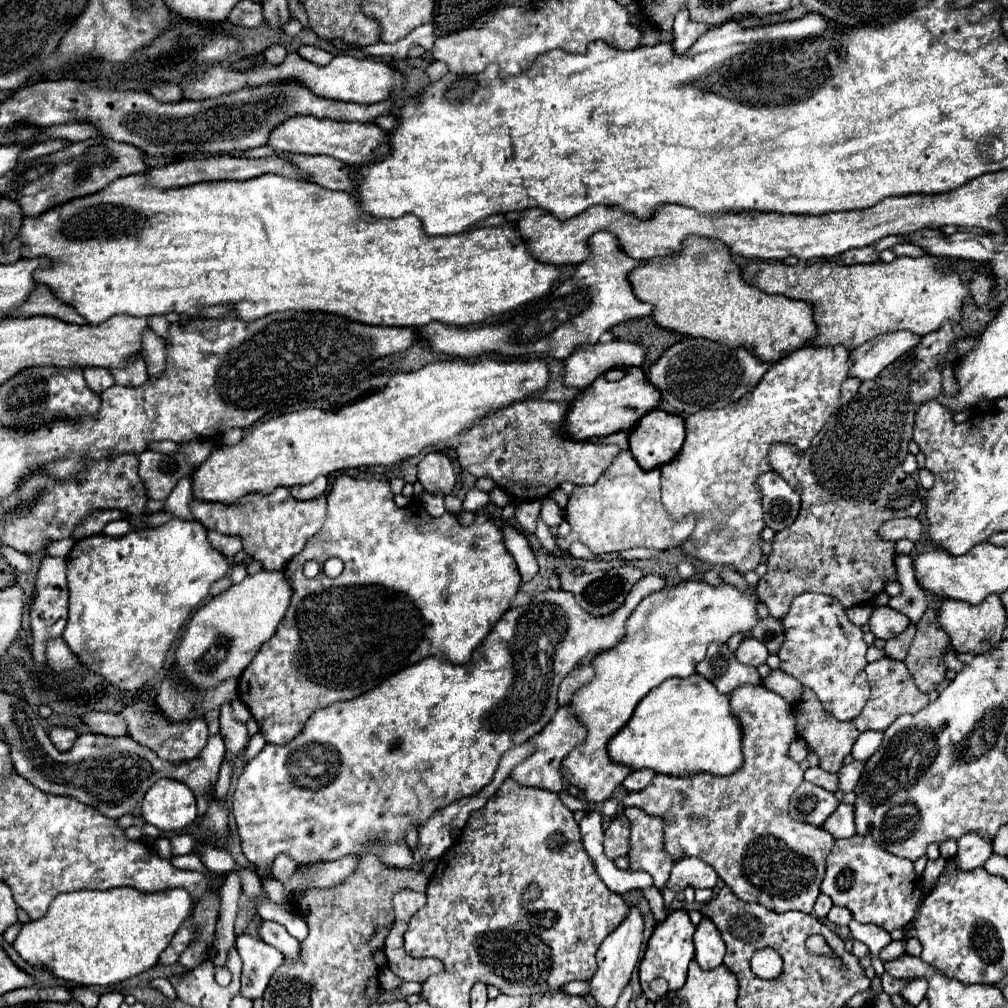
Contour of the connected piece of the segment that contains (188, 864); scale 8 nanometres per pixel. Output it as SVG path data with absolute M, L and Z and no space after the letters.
M190 853L183 856L172 857L171 862L173 866L179 869L197 871L209 874L208 869L202 864L199 856L195 853Z

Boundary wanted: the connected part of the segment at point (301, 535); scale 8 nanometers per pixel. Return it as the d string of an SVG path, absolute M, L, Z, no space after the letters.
M279 486L269 494L251 492L237 504L203 502L199 498L191 498L189 508L207 530L241 536L245 552L259 560L265 570L283 570L287 562L305 546L305 542L321 528L327 514L327 500L325 494L313 500L295 500L287 488Z

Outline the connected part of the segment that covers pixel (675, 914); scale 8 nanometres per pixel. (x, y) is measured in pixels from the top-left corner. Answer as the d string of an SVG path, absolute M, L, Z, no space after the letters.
M673 910L665 922L655 926L655 932L651 934L651 938L647 942L647 950L645 950L645 956L639 966L639 982L641 982L641 990L647 1000L651 1000L651 1002L659 1000L659 996L655 996L649 990L649 982L655 978L665 978L669 982L669 990L679 990L685 984L687 966L695 956L693 932L695 932L695 926L691 924L689 914L685 910Z

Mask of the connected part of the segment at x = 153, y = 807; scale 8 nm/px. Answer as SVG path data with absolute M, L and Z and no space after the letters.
M175 780L155 782L141 806L141 816L147 824L161 832L179 832L197 818L197 804L191 788Z

